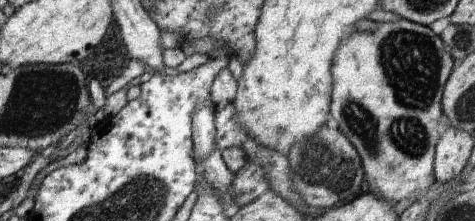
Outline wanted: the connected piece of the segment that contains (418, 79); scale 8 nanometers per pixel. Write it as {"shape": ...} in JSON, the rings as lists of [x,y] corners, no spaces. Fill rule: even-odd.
{"shape":[[[404,18],[396,21],[377,22],[377,27],[374,30],[352,33],[352,37],[342,41],[342,45],[338,45],[338,47],[340,47],[340,51],[334,55],[334,61],[332,61],[334,85],[332,85],[329,117],[331,122],[340,128],[346,134],[346,137],[349,137],[352,145],[360,154],[366,181],[364,188],[368,192],[372,192],[377,198],[388,200],[395,204],[411,193],[416,193],[417,200],[420,196],[424,196],[425,191],[427,192],[427,189],[435,181],[432,172],[435,162],[435,147],[441,131],[438,128],[438,119],[443,111],[441,107],[443,89],[454,66],[452,54],[446,49],[443,39],[433,32],[430,26],[420,25]]]}

